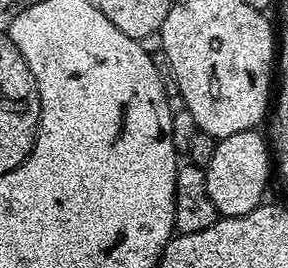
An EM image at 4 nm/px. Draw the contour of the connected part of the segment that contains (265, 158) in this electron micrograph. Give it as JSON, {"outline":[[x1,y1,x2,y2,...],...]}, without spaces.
{"outline":[[258,129,240,131,218,141,212,163,204,166,208,195,222,217,248,215,257,205,263,204,266,184,272,177,272,154,268,141]]}

